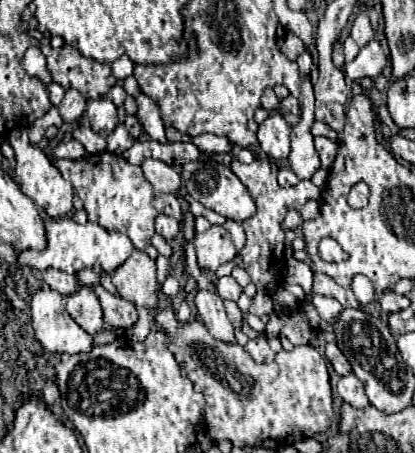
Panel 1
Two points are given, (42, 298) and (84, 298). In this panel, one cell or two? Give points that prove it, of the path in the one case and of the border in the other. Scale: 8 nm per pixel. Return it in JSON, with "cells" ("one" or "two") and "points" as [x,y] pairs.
{"cells":"two","points":[[64,298],[67,311],[73,318],[73,321],[84,332],[93,336]]}

